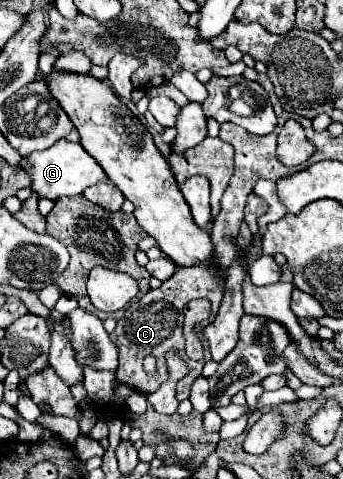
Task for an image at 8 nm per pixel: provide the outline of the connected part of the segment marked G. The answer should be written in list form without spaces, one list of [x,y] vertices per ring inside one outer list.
[[[67,139],[57,141],[55,145],[51,145],[45,151],[37,151],[31,153],[27,157],[29,163],[29,177],[31,177],[31,191],[41,199],[51,199],[57,201],[61,197],[73,197],[73,195],[81,195],[87,187],[91,187],[93,183],[99,183],[105,177],[105,171],[101,171],[101,165],[79,145],[79,143],[71,143]]]

